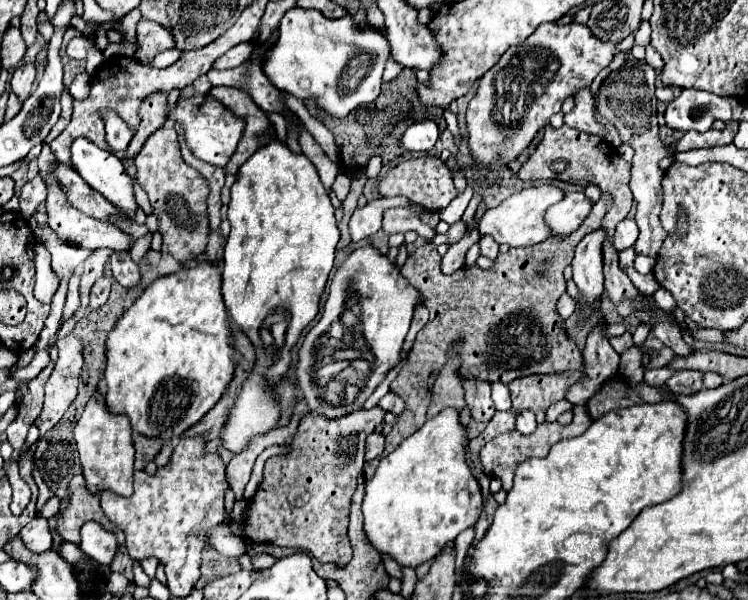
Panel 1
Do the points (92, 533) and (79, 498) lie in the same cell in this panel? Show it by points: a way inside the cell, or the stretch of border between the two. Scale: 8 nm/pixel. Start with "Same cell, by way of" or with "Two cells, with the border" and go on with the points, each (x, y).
Two cells, with the border (79, 546), (83, 526), (87, 522), (95, 521), (104, 529), (113, 531), (116, 534), (119, 547)

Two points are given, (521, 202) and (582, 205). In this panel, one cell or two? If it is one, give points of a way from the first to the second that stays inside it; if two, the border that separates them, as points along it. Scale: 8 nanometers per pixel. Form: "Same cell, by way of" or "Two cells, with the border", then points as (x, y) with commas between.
Two cells, with the border (551, 236), (549, 227), (545, 226), (544, 223), (544, 215), (552, 205), (560, 202), (565, 195)

